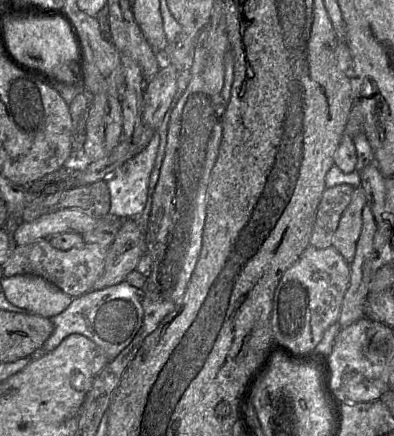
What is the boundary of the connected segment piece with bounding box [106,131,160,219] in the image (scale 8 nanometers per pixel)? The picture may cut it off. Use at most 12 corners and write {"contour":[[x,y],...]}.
{"contour":[[160,138],[107,179],[109,218],[143,212]]}

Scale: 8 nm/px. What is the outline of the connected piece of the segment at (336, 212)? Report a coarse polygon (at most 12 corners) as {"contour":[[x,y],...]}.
{"contour":[[349,184],[325,189],[310,239],[332,246],[339,220],[351,201]]}

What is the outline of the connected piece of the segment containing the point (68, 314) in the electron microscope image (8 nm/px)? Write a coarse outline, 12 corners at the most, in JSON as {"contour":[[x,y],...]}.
{"contour":[[127,281],[73,298],[37,355],[82,334],[114,359],[142,326]]}

